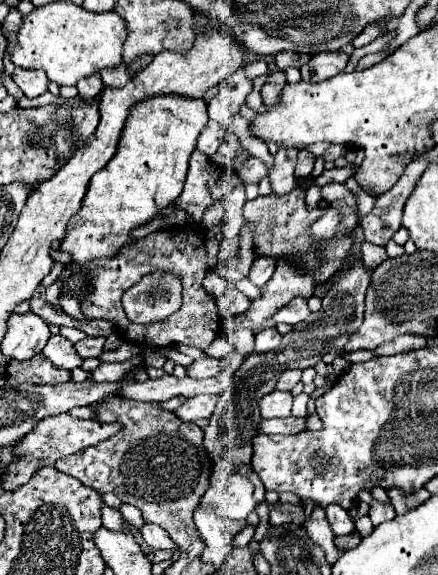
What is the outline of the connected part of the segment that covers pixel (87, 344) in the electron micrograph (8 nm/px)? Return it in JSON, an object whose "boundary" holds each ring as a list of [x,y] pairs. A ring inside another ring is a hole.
{"boundary":[[[85,337],[83,341],[75,343],[75,351],[81,359],[89,359],[89,357],[99,357],[101,349],[103,349],[105,337]]]}

